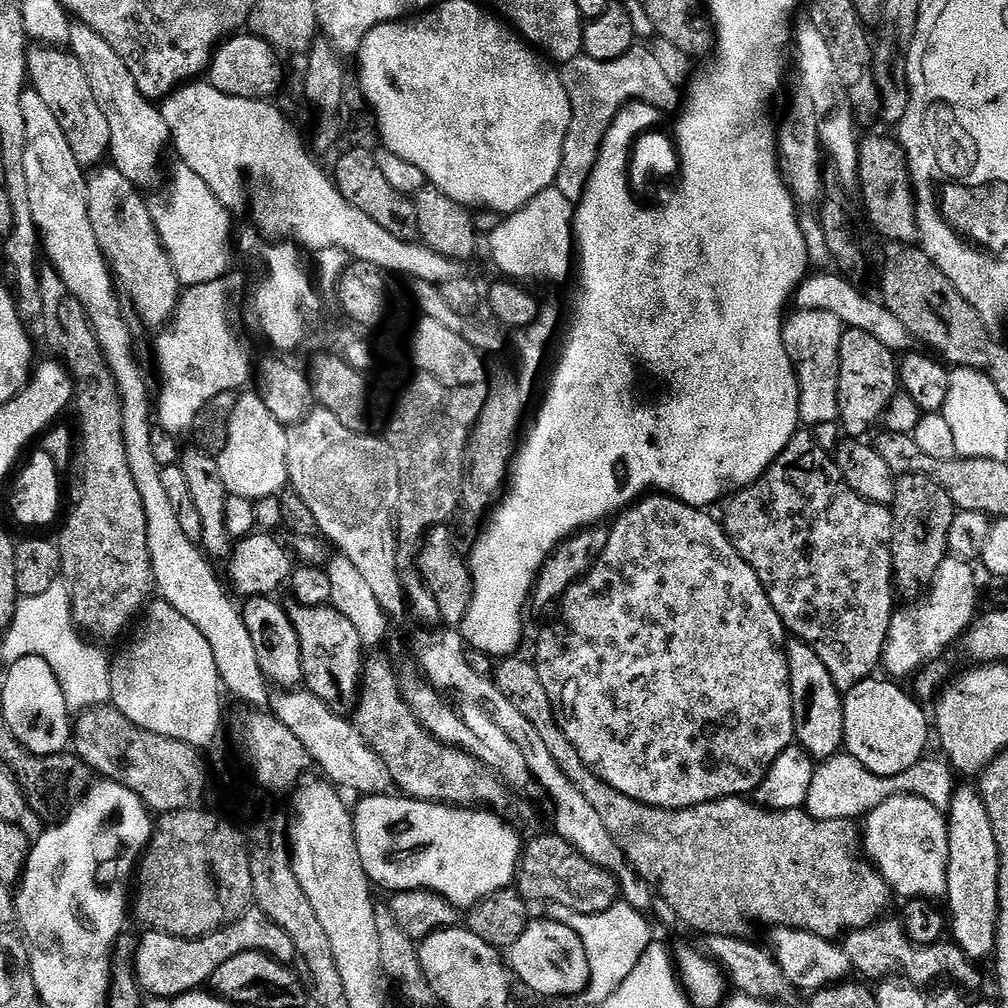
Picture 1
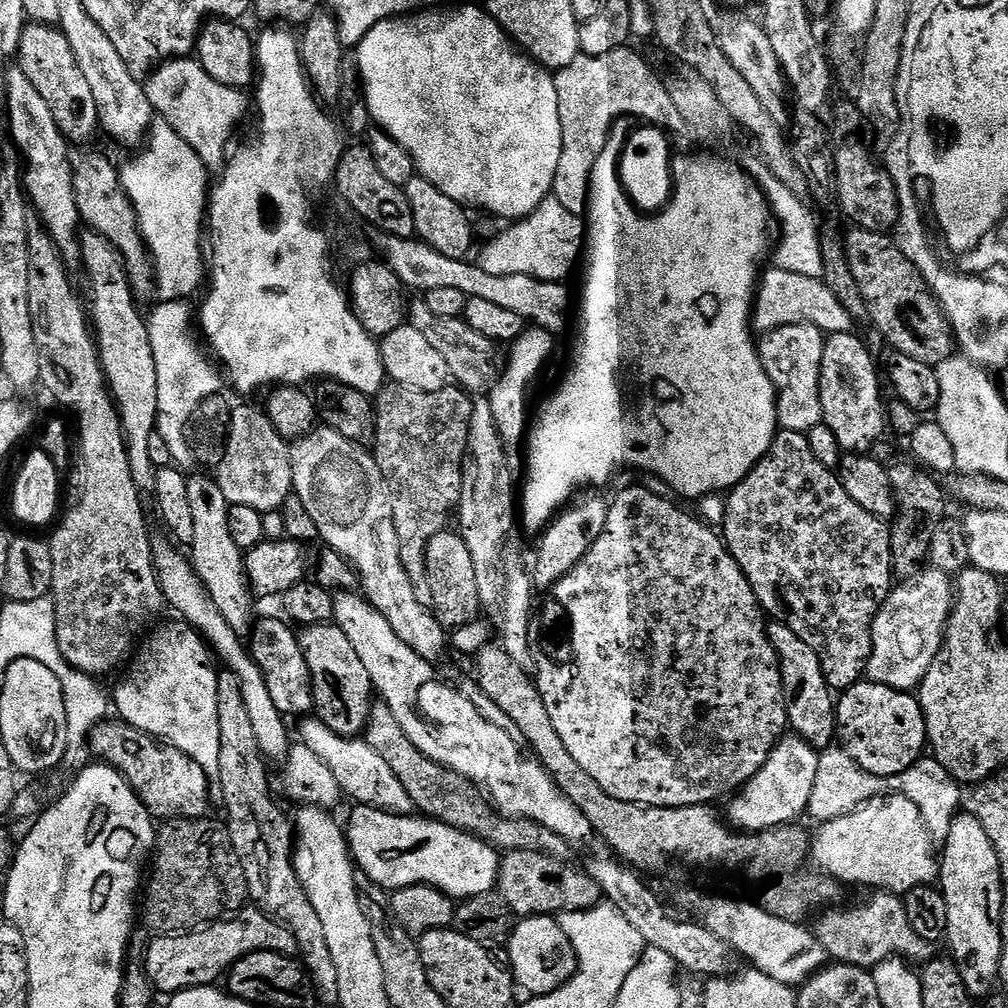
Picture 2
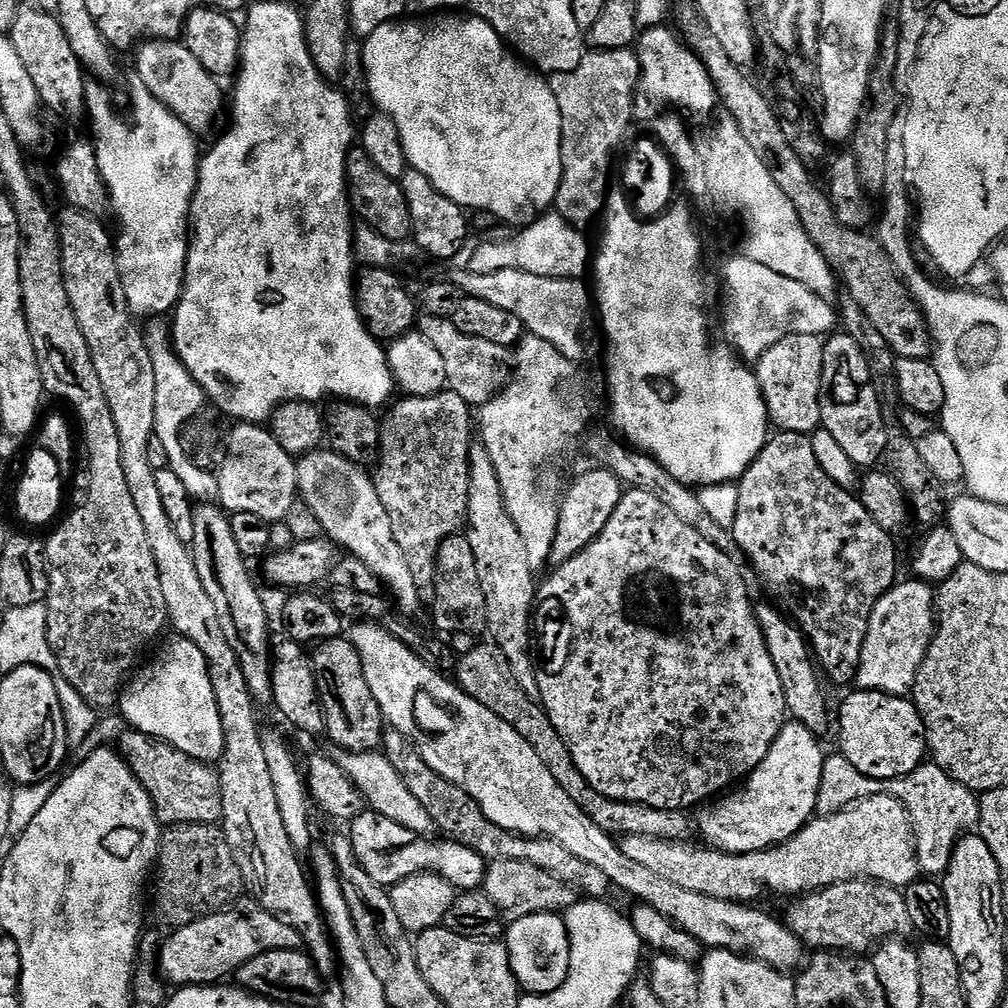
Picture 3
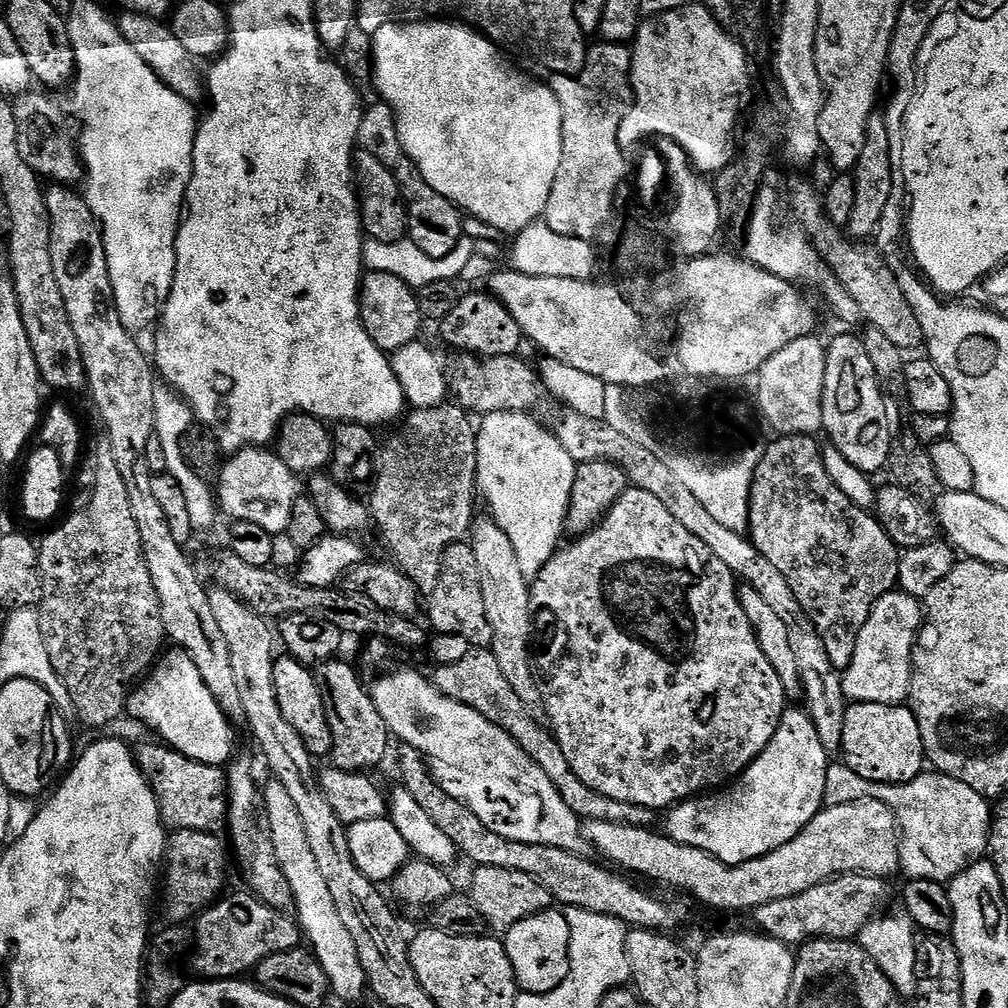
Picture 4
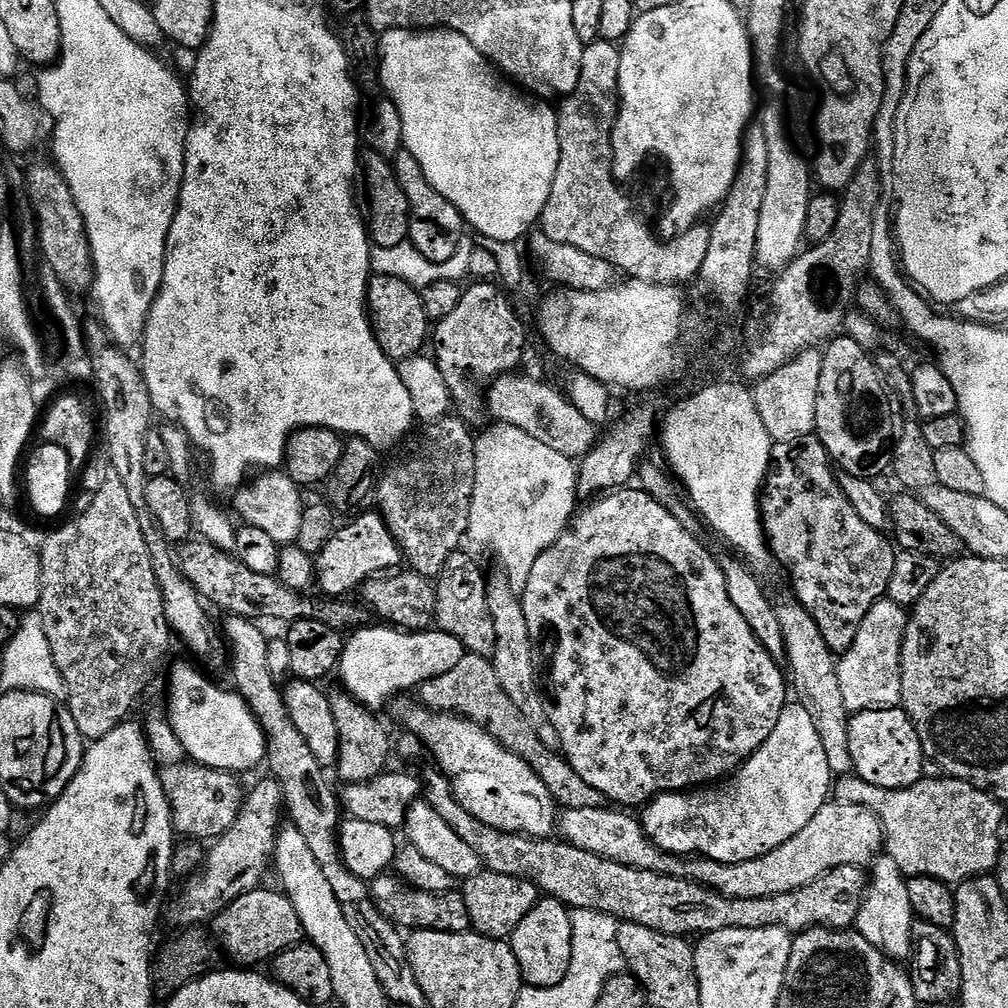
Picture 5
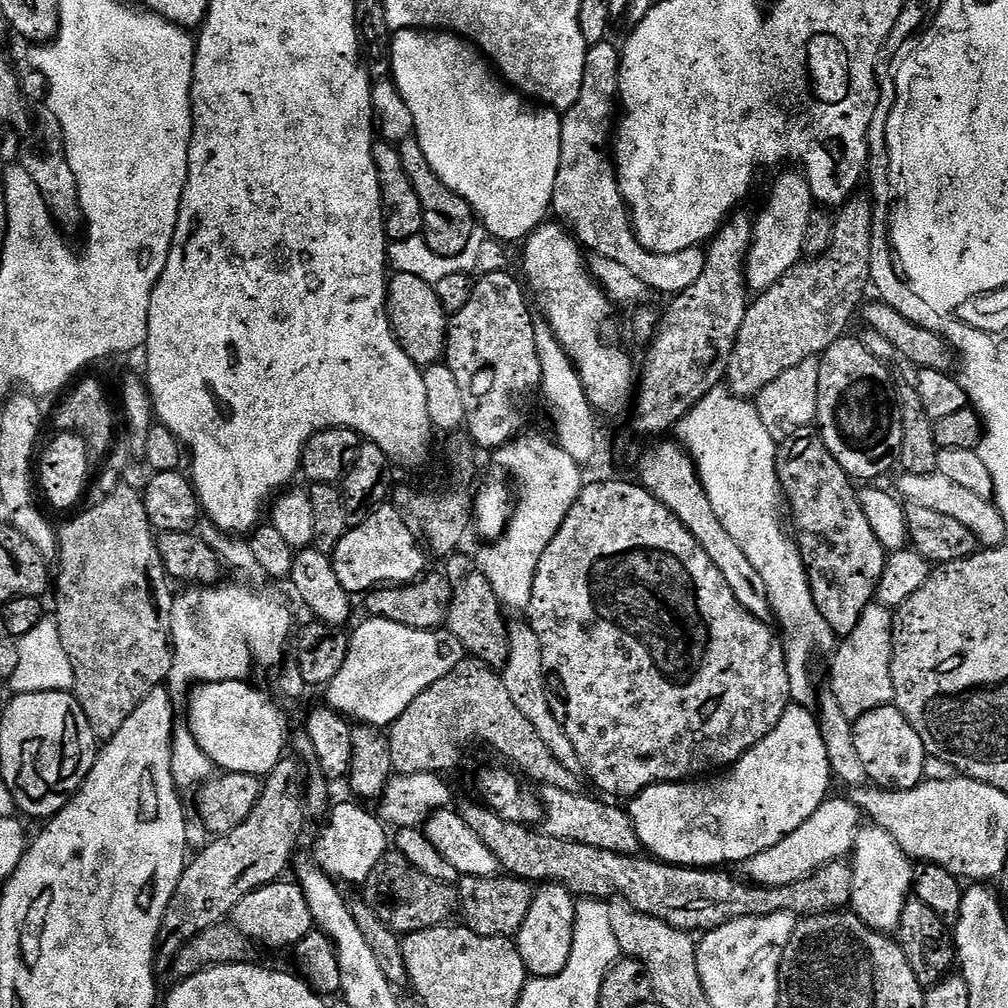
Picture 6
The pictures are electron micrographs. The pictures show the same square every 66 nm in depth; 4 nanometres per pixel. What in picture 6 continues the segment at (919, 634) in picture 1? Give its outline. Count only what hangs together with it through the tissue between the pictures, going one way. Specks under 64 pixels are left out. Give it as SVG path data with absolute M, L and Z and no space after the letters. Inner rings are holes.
M875 602L860 615L859 622L849 636L843 637L840 649L832 660L830 668L830 691L840 713L854 722L858 717L880 706L876 698L887 699L892 695L888 681L892 667L892 622L894 616L887 608Z

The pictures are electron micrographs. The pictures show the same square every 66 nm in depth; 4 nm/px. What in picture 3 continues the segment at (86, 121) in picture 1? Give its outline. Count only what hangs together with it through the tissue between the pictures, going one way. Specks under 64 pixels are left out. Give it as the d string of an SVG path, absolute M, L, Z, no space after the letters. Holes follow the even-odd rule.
M24 6L17 11L10 29L14 48L26 62L26 70L30 70L30 78L34 78L34 86L38 86L41 105L45 109L61 108L70 119L76 120L85 115L86 69L74 54L66 32L57 17L40 8Z

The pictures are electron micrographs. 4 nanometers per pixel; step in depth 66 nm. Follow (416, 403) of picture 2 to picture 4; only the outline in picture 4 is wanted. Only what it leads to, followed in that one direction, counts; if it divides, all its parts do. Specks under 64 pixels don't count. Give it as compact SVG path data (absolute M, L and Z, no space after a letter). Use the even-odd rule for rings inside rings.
M445 402L433 408L412 408L399 421L400 429L385 444L383 441L378 452L380 463L376 468L380 472L372 488L370 516L380 526L396 567L401 568L415 582L416 589L424 598L432 596L434 586L438 586L444 551L452 544L463 541L474 524L472 515L476 512L478 501L478 450L477 429L472 420L473 417L455 402Z

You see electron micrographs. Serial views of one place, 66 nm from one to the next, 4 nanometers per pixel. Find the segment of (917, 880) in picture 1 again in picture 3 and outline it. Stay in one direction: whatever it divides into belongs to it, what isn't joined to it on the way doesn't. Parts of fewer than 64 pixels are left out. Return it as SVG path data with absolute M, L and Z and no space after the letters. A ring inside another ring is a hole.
M886 792L862 798L829 816L817 815L795 836L764 852L721 852L711 846L699 848L684 840L663 840L642 834L621 835L618 843L626 858L642 862L654 874L682 886L682 890L710 894L710 898L732 900L735 904L760 902L771 892L796 898L817 888L861 878L904 890L921 875L916 857L918 836L911 815L897 796Z

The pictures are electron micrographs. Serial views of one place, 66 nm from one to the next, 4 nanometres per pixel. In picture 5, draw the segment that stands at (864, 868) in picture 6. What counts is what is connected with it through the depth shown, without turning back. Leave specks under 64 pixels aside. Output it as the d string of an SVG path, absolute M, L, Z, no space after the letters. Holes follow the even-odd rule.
M884 854L871 865L870 879L866 891L860 900L860 909L856 911L855 931L866 938L877 950L884 953L890 960L904 962L913 955L914 934L912 938L912 920L914 913L910 902L910 891L907 889L908 880L901 872L898 862ZM872 880L872 881L871 881ZM868 888L868 893L867 892ZM865 895L865 896L864 896Z

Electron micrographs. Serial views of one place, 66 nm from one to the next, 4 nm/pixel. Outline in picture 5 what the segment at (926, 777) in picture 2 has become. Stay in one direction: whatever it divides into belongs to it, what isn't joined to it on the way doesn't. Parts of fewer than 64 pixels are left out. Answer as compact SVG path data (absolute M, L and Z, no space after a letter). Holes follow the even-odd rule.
M855 774L841 776L834 784L834 800L837 804L868 808L880 817L890 837L887 855L898 862L905 877L929 876L956 886L991 873L997 867L1002 848L999 840L1000 827L1004 824L1001 801L965 780L928 779L921 779L909 788L886 790Z

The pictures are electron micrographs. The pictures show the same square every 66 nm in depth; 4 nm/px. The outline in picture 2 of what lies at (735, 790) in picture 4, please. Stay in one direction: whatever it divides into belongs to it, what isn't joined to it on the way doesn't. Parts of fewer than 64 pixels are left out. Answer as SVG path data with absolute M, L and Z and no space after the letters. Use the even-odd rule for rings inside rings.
M785 735L762 766L762 770L758 770L758 774L731 797L732 805L728 808L728 816L726 812L727 823L741 833L755 834L769 832L772 828L783 828L786 824L799 821L799 816L803 817L808 810L810 790L814 790L814 774L818 774L817 749L810 747L801 736Z

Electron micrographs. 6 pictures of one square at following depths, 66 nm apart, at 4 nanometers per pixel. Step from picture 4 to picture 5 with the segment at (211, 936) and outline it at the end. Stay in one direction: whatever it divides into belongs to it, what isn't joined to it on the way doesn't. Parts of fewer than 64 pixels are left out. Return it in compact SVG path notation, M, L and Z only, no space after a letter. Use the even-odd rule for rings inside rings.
M267 886L255 888L253 892L242 894L226 910L222 910L216 915L216 919L211 921L210 931L219 947L233 960L236 966L260 966L265 962L271 961L280 952L285 952L287 948L293 948L296 944L305 939L302 922L298 918L298 912L294 908L294 903L283 891L276 890L271 892Z

